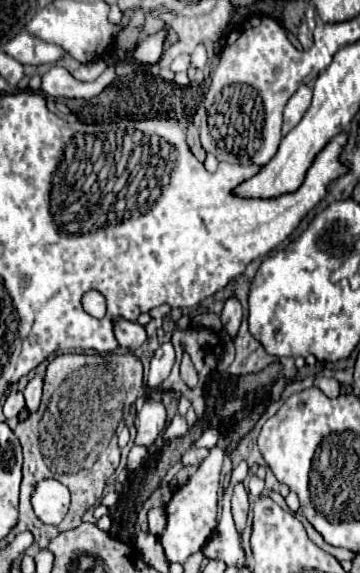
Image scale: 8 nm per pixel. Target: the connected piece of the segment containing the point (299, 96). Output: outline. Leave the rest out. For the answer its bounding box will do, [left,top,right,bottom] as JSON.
[283,84,313,134]

